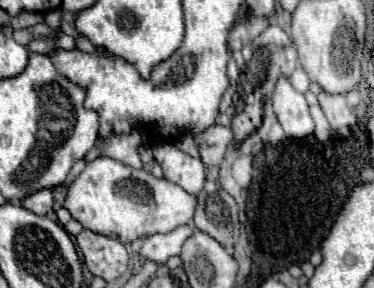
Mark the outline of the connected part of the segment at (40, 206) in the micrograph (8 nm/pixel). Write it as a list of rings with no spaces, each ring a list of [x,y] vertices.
[[[41,189],[33,195],[29,195],[23,205],[37,213],[37,215],[47,215],[47,213],[53,213],[53,195],[51,195],[51,189]]]

